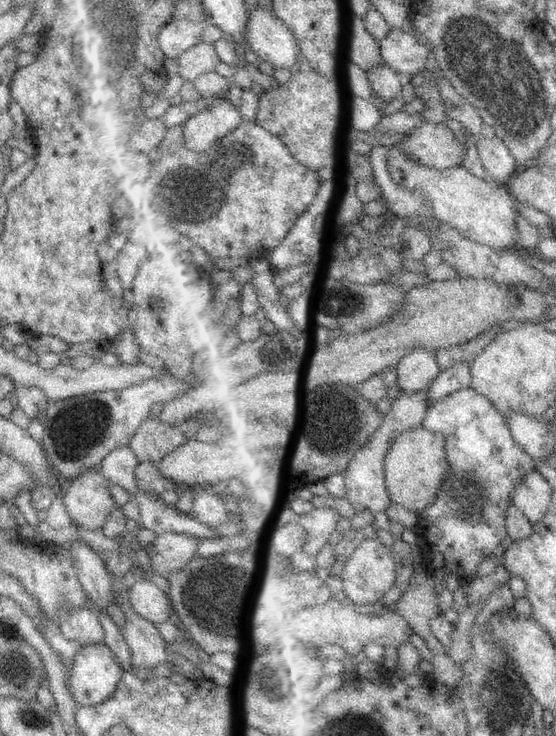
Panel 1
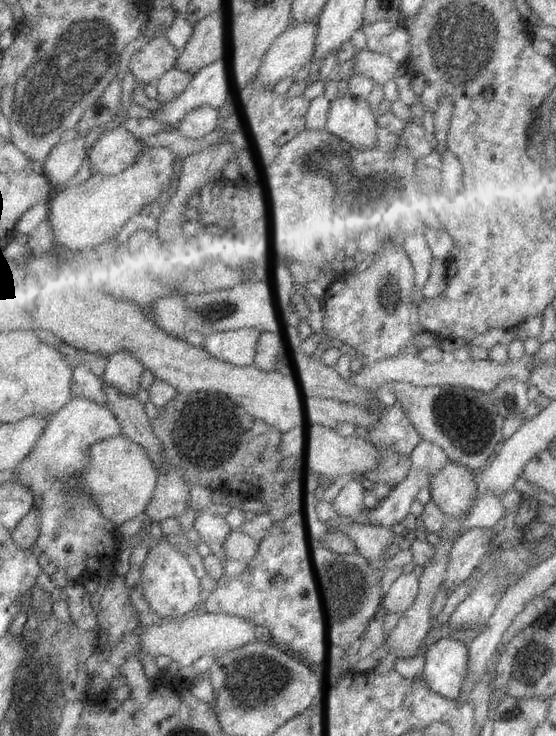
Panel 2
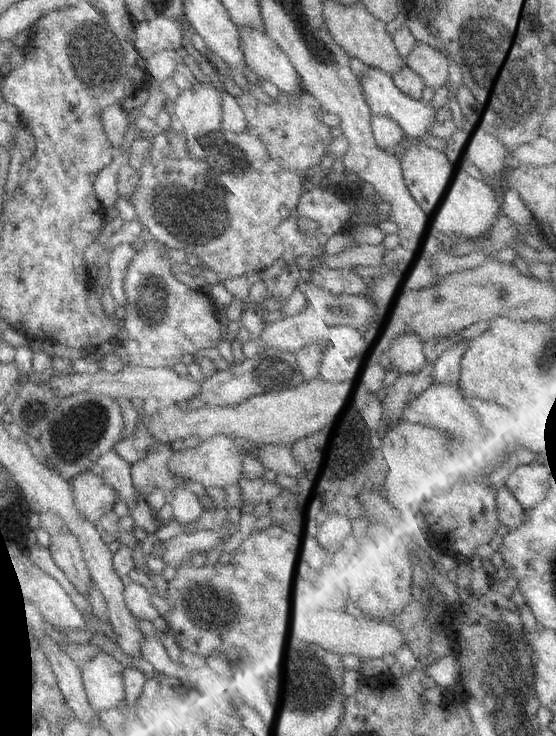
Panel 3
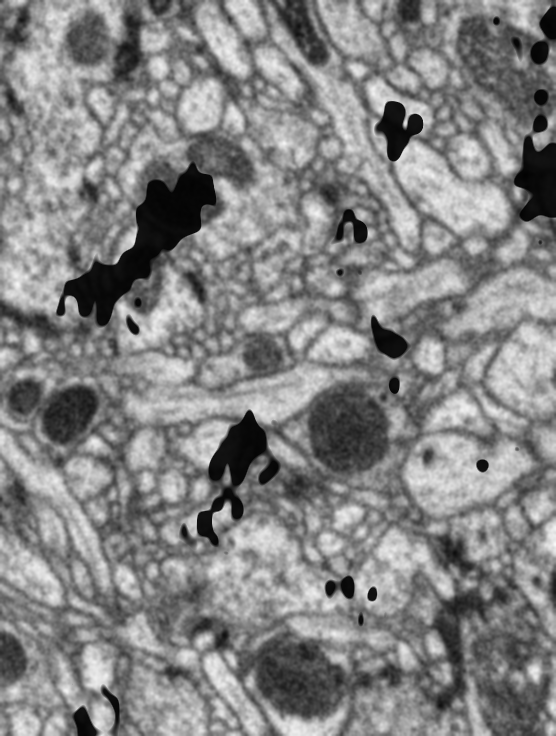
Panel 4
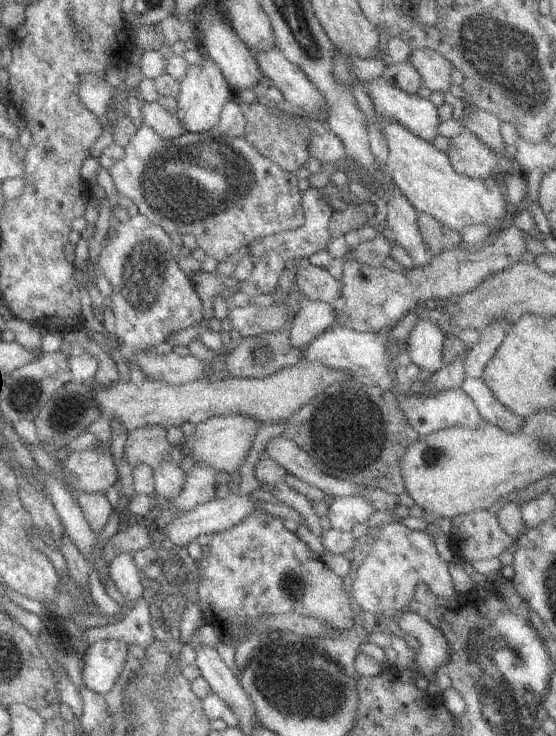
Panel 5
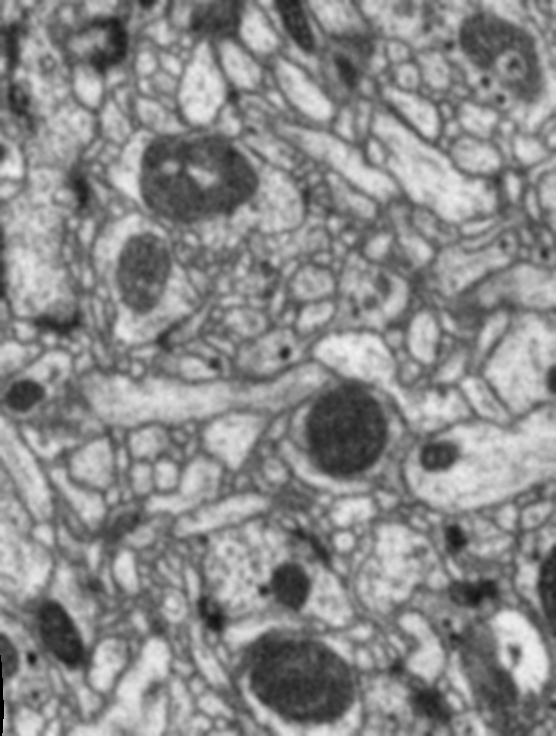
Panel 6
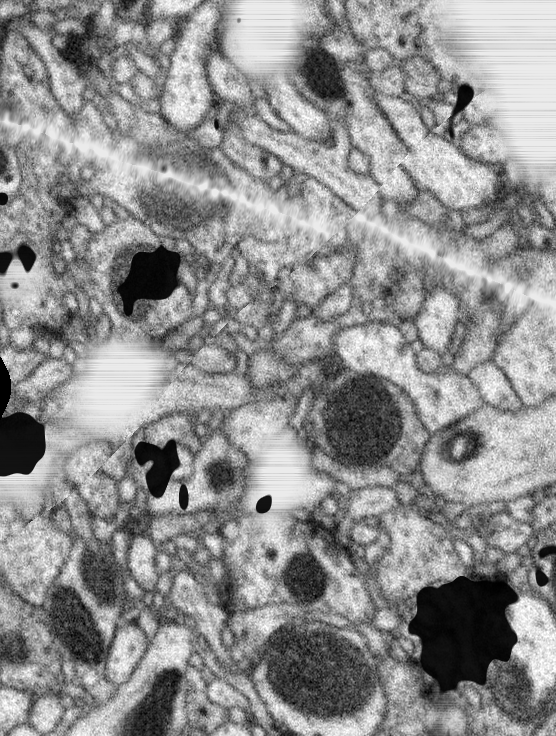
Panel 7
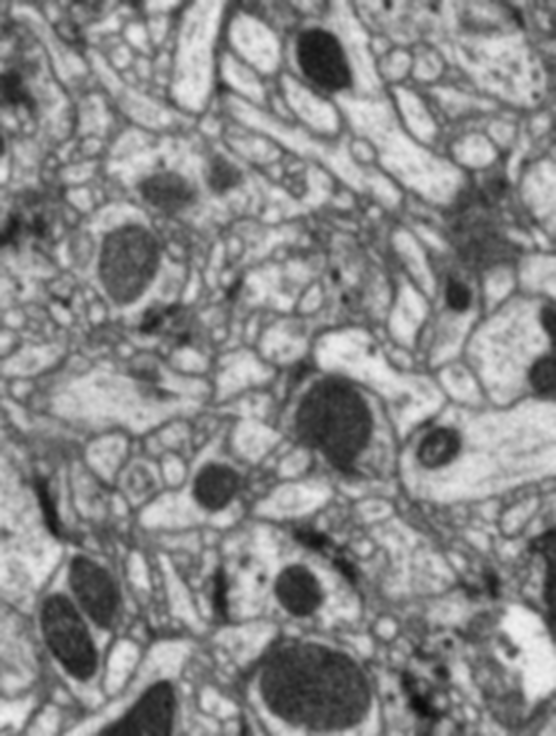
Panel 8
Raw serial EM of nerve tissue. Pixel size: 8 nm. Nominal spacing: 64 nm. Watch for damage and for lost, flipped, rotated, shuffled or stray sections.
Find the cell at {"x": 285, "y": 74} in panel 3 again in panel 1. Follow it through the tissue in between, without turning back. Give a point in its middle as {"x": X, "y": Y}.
{"x": 273, "y": 41}

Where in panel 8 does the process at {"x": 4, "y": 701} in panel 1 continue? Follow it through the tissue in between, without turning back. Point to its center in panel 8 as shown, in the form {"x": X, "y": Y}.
{"x": 49, "y": 721}

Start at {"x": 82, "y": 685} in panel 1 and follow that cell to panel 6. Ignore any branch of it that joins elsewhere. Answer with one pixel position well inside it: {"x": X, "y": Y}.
{"x": 110, "y": 656}

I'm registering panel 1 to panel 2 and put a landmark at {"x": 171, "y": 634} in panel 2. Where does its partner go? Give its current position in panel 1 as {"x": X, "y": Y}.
{"x": 366, "y": 623}

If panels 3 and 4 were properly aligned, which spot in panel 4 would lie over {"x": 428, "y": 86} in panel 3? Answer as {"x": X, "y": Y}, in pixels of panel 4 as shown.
{"x": 426, "y": 87}

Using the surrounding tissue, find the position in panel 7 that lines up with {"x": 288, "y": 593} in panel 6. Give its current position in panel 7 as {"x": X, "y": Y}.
{"x": 305, "y": 586}

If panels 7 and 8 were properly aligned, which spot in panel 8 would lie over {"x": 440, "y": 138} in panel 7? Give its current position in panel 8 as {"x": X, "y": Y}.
{"x": 423, "y": 144}

